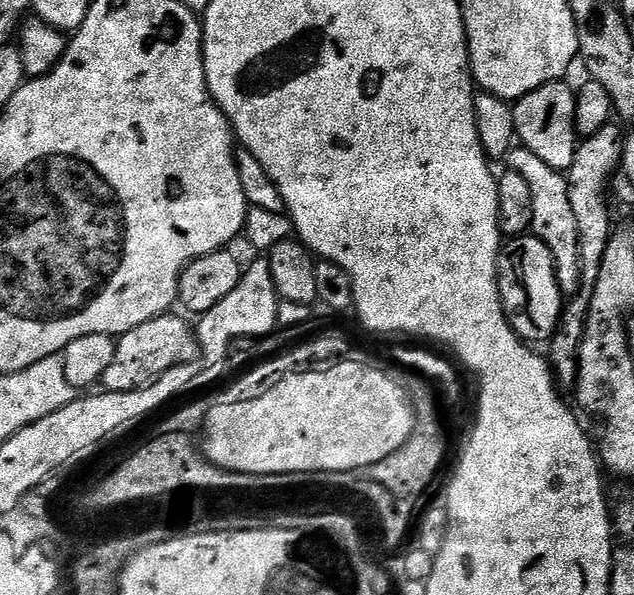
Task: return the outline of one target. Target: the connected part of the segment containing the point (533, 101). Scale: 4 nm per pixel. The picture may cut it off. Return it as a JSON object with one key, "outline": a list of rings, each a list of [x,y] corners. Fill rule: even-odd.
{"outline":[[[560,80],[541,84],[533,92],[529,92],[514,103],[515,136],[522,149],[533,152],[533,156],[545,160],[549,168],[567,171],[573,164],[573,156],[577,149],[575,133],[575,90],[567,87],[566,81]]]}

